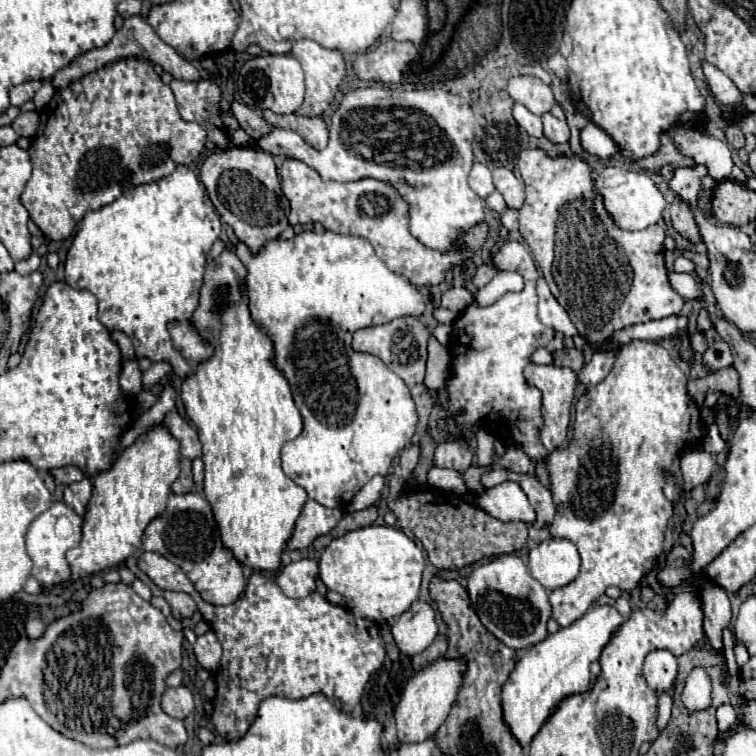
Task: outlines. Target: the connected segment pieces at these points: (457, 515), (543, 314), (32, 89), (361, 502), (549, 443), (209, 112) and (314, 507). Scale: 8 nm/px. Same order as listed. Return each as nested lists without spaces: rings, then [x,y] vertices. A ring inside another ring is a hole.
[[[412,445],[404,449],[398,457],[398,463],[390,475],[390,495],[388,495],[388,513],[384,515],[384,521],[392,527],[412,531],[424,545],[430,561],[438,569],[462,569],[466,565],[472,565],[484,557],[490,555],[502,555],[502,553],[512,553],[520,547],[524,547],[528,539],[528,525],[526,523],[504,523],[498,521],[496,517],[490,517],[486,511],[480,507],[468,505],[464,499],[436,491],[432,487],[416,493],[400,493],[406,489],[406,481],[412,473],[412,469],[418,463],[418,445]]]
[[[540,277],[538,279],[538,317],[544,325],[556,329],[558,333],[564,333],[566,337],[576,337],[580,335],[576,325],[570,321],[568,313],[562,309],[562,305],[556,301],[556,297],[550,293],[548,285],[546,285],[546,279]]]
[[[28,81],[28,83],[20,83],[20,85],[14,85],[10,89],[10,105],[14,107],[20,107],[24,105],[26,101],[30,101],[34,97],[34,93],[40,89],[40,81]]]
[[[372,477],[358,493],[356,493],[356,497],[348,503],[348,511],[352,513],[352,511],[360,511],[360,509],[366,509],[366,507],[370,507],[378,497],[380,497],[380,493],[382,493],[382,487],[384,487],[384,477]]]
[[[530,363],[524,369],[526,379],[536,385],[542,393],[542,415],[544,415],[544,429],[540,433],[540,441],[544,443],[544,447],[548,451],[558,449],[560,445],[564,445],[566,435],[568,435],[568,425],[570,425],[570,409],[572,409],[572,401],[574,401],[574,391],[578,385],[578,373],[568,369],[568,367],[552,367],[552,365],[534,365]]]
[[[202,77],[198,81],[182,81],[174,79],[170,83],[180,117],[184,121],[194,121],[202,125],[218,147],[228,147],[228,135],[224,123],[220,121],[218,101],[220,101],[220,87],[212,77]]]
[[[308,499],[288,541],[288,549],[306,549],[318,535],[326,535],[340,519],[342,509],[326,509],[320,503]]]

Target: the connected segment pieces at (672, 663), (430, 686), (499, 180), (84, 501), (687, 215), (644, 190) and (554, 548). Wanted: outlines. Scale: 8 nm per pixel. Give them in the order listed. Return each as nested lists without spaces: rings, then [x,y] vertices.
[[[656,649],[648,653],[644,661],[644,677],[652,689],[656,689],[658,693],[670,691],[676,673],[678,673],[678,663],[670,651]]]
[[[440,657],[422,671],[414,673],[414,677],[404,687],[402,699],[396,707],[396,729],[400,743],[420,743],[438,731],[442,721],[446,721],[452,703],[458,697],[464,673],[466,673],[466,657]]]
[[[498,167],[494,173],[496,191],[500,191],[506,199],[506,205],[512,209],[520,209],[524,205],[524,183],[506,167]]]
[[[82,479],[64,489],[64,503],[70,505],[80,517],[84,517],[90,503],[90,495],[92,495],[92,485],[88,479]]]
[[[674,195],[674,203],[670,207],[670,215],[672,215],[672,225],[674,225],[674,229],[680,235],[690,239],[692,243],[700,241],[698,225],[694,221],[694,211],[692,211],[692,207],[680,195]]]
[[[606,167],[596,179],[596,191],[602,193],[604,205],[616,225],[626,231],[646,229],[662,219],[662,211],[666,207],[666,199],[662,197],[656,181],[648,171],[630,171],[624,167]]]
[[[551,538],[530,551],[530,575],[546,589],[558,589],[576,579],[580,569],[580,555],[572,541]]]

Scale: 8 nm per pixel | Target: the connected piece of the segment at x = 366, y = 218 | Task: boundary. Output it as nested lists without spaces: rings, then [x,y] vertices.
[[[286,159],[280,167],[282,177],[282,191],[290,201],[290,225],[296,223],[322,223],[328,231],[334,233],[348,233],[360,235],[368,239],[376,255],[388,265],[390,271],[406,277],[416,287],[438,287],[446,281],[448,273],[466,259],[472,259],[478,249],[486,243],[488,225],[478,223],[466,233],[460,233],[458,243],[450,245],[446,251],[426,249],[418,239],[410,233],[410,215],[408,203],[400,197],[398,189],[388,181],[378,179],[360,179],[352,183],[338,183],[338,181],[324,181],[312,167],[298,159]]]

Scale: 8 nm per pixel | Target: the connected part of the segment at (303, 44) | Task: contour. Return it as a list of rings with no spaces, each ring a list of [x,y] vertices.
[[[312,39],[296,41],[290,53],[300,61],[300,65],[304,69],[304,75],[306,75],[306,99],[296,113],[302,115],[302,117],[318,117],[330,107],[330,101],[334,99],[336,89],[338,89],[342,77],[346,75],[346,65],[344,65],[342,53],[336,51],[336,49],[326,49]]]

